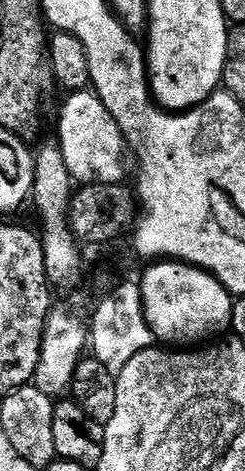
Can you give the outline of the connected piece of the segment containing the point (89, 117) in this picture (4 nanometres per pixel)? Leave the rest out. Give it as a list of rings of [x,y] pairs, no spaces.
[[[94,91],[72,92],[58,112],[56,139],[71,180],[83,184],[121,184],[127,178],[128,149],[118,123]]]

